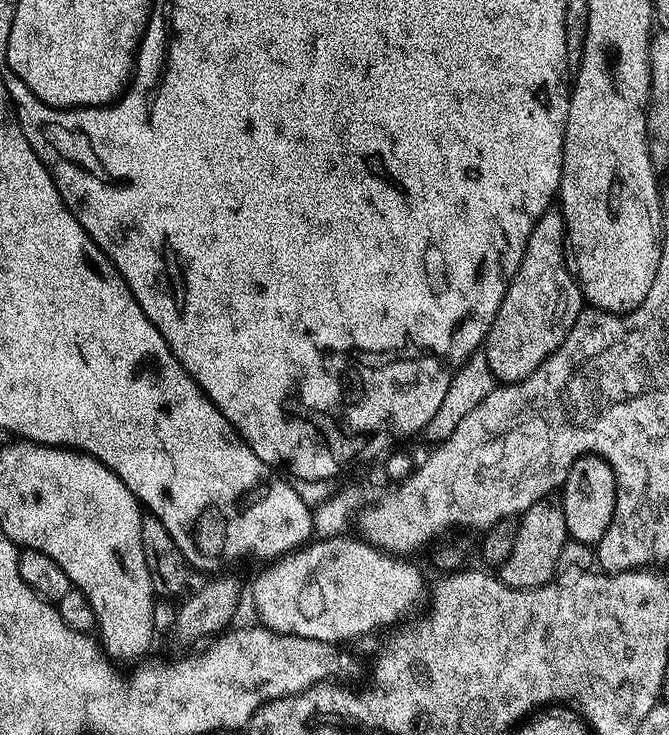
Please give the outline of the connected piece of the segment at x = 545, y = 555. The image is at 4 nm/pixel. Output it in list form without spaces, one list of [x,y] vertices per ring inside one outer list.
[[[541,498],[538,503],[523,512],[519,521],[514,550],[510,550],[510,558],[506,558],[506,562],[499,565],[498,578],[511,588],[540,588],[556,576],[558,554],[562,554],[562,546],[570,538],[566,530],[563,503],[559,499]]]

